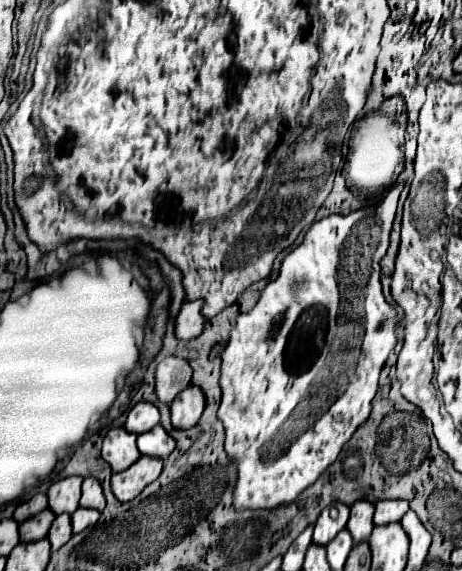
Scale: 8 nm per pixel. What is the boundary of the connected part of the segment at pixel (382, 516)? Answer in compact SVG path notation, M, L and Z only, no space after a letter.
M379 501L375 505L375 517L373 517L373 525L389 525L389 523L397 523L401 521L401 517L409 511L409 503L407 501Z

